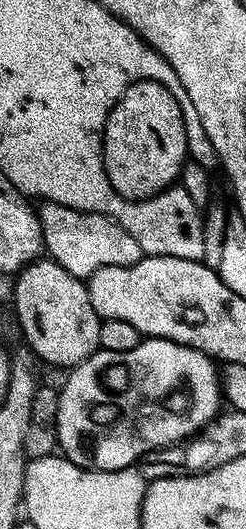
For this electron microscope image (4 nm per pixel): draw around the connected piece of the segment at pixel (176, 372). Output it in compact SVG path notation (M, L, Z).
M163 339L141 340L140 346L130 351L100 349L81 365L75 366L64 386L59 386L56 402L56 444L59 452L83 469L114 471L135 466L136 460L151 449L160 449L175 441L183 442L187 429L189 434L198 433L221 408L222 390L215 367L213 358L204 353Z

